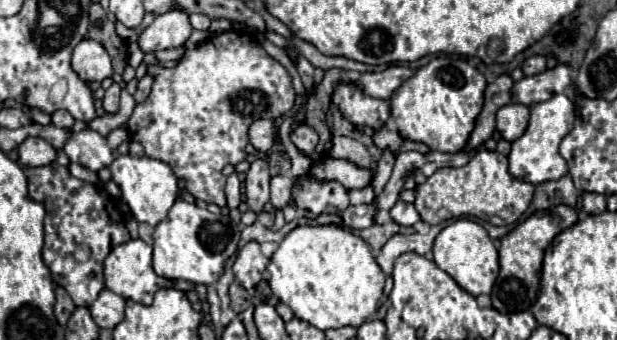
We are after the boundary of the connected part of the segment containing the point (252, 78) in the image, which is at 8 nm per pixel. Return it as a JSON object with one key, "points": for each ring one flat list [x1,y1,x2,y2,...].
{"points":[[229,30,229,32,223,32,223,34,213,34,209,36,209,40,193,50,187,50,181,58,181,64,177,64,175,68,159,68,159,66,149,66,149,74,155,76,155,82,153,82,153,88,151,88,151,94,145,98,143,104,137,104,135,110,133,110,133,116,129,118,127,122,127,130,129,130,129,138,143,144,145,148,145,156,149,158,157,158,161,162,167,162,171,166,171,170,175,172,177,178,183,178,185,180,185,188,189,194,193,194,195,198,199,200,205,200,205,202,213,202,217,206,225,206,225,192,223,192,223,186,225,186,225,176,221,174,223,172,223,166,225,164,237,164,241,160,247,158,247,152,245,152,245,146,249,144,249,138,247,138,247,128,251,122,259,120,259,118,277,118,277,116,283,116,287,114,291,108,293,108,293,102,295,102,295,90,293,90,293,84,291,84,291,76,287,74,287,70,275,60,271,58,259,44,257,40,249,34,249,32,239,32,239,30]]}

